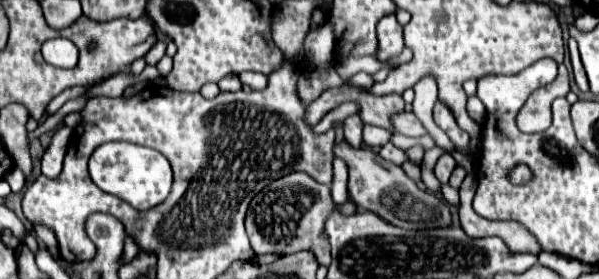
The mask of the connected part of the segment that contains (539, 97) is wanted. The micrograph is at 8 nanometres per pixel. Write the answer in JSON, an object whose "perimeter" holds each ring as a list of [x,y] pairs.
{"perimeter":[[[559,65],[559,75],[553,83],[541,87],[527,99],[523,109],[519,111],[515,123],[523,133],[539,133],[551,125],[551,103],[557,97],[565,97],[569,93],[569,73],[565,65]]]}

